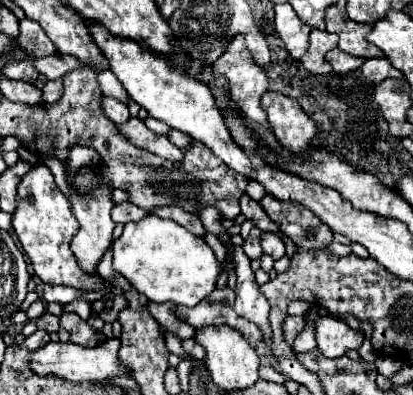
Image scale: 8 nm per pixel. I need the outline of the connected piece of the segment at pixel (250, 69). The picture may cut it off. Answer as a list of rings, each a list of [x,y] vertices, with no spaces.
[[[237,34],[225,48],[223,56],[213,62],[213,70],[225,76],[235,106],[253,122],[265,122],[267,114],[259,100],[267,92],[267,76],[245,48],[241,34]]]

